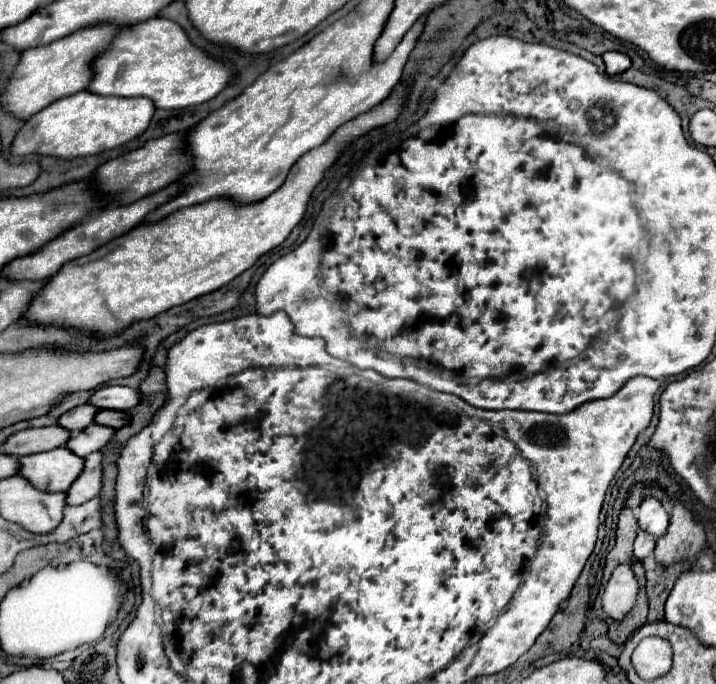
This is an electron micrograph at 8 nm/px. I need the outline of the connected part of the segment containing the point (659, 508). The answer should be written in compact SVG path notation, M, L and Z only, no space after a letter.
M648 497L648 499L644 499L634 511L636 511L636 519L638 519L638 523L640 523L640 529L650 531L650 533L656 535L656 537L664 535L670 517L668 517L666 507L660 503L660 499Z

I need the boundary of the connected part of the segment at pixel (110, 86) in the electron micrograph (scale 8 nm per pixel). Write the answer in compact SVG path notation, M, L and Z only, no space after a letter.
M152 17L122 27L110 45L92 61L90 93L116 97L148 97L158 109L184 109L216 97L232 79L232 67L208 57L190 43L184 29L168 19Z

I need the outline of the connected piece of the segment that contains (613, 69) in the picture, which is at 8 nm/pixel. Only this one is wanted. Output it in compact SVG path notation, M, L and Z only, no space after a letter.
M608 51L602 55L604 63L606 63L606 73L608 75L618 75L622 71L626 71L630 67L630 57L626 53L618 53L618 51Z

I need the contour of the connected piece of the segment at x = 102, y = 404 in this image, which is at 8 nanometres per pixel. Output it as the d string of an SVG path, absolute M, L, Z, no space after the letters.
M102 387L94 391L88 403L96 409L114 409L114 411L128 411L138 403L138 395L130 387Z

